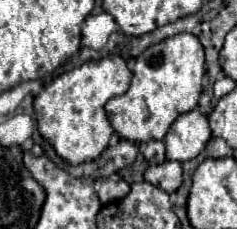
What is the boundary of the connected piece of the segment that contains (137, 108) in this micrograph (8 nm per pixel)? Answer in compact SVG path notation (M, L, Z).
M178 33L174 37L162 39L158 45L150 45L150 49L134 59L132 73L134 77L128 91L106 103L108 119L114 131L132 143L164 139L178 115L198 107L202 79L206 73L202 43L192 33Z

